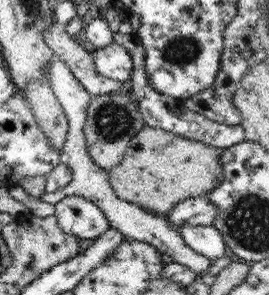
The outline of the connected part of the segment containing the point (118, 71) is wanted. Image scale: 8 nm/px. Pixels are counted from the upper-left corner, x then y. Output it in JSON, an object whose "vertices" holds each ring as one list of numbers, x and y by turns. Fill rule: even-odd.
{"vertices":[[117,42,95,50,93,61,97,71,105,77,123,83,133,73,131,54]]}

